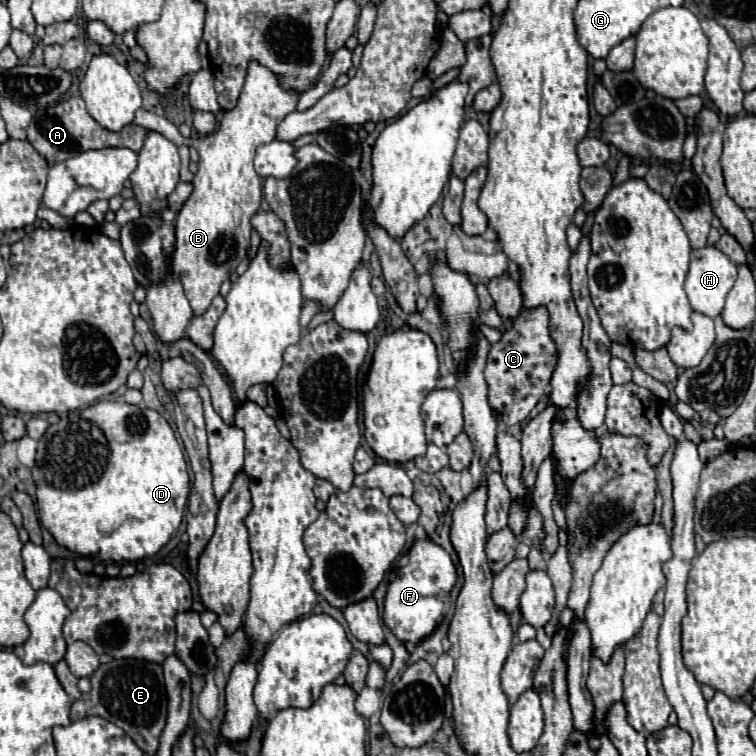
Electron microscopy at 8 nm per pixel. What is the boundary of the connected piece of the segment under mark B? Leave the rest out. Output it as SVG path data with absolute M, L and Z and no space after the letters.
M251 61L239 101L231 111L223 113L219 129L201 139L191 139L191 147L199 153L199 169L191 181L193 193L177 215L173 271L179 275L195 315L201 315L211 305L211 299L219 295L221 283L245 259L251 235L249 219L259 211L263 199L261 179L253 169L255 149L275 139L279 121L295 111L299 97L297 89L283 87L277 73Z

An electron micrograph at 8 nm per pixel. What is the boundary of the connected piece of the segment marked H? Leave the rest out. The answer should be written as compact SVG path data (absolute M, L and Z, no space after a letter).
M707 245L703 249L691 251L691 267L689 267L689 273L685 279L685 293L689 297L693 311L715 319L725 305L727 293L735 285L735 277L737 277L737 265L725 253L717 251L715 247Z

